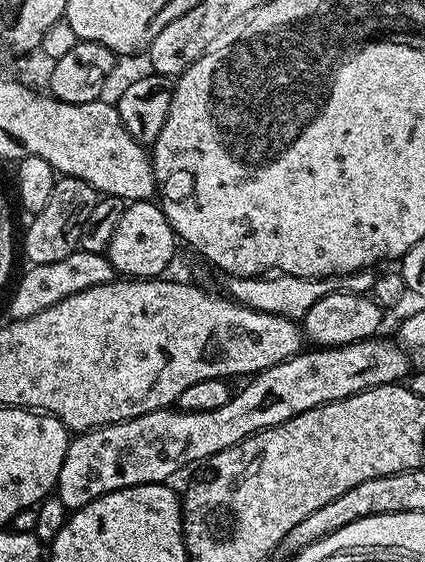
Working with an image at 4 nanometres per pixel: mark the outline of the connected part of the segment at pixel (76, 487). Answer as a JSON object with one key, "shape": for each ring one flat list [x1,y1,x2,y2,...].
{"shape":[[373,338,359,340,353,344,343,344,337,348,313,347,313,352,301,350,288,360,278,362,266,370,255,373,247,381,241,392,237,391,226,406,218,410,205,412,181,412,175,407,160,408,157,412,142,414,126,422,108,424,105,428,91,428,89,432,73,435,68,442,66,458,58,474,54,492,69,510,75,510,94,502,107,492,122,490,139,484,162,484,171,481,175,472,183,470,195,460,207,461,208,457,225,452,240,444,247,436,260,432,263,428,273,428,306,410,314,410,319,404,329,404,335,400,345,400,359,392,370,390,374,386,394,384,403,381,409,375,409,353,399,343]]}

